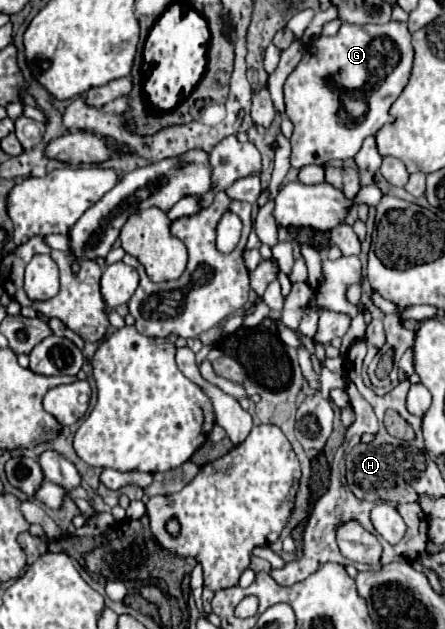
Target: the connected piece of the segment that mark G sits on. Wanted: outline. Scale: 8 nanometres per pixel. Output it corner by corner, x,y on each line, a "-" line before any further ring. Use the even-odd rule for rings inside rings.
389,21
385,25
357,27
343,23
333,37
317,37
303,53
301,63
285,81
287,117
295,125
291,135
291,167
325,165
329,161
345,161
357,155
365,137
375,135
383,125
391,123
391,103
405,89
415,51
407,23
-
343,91
363,91
369,105
359,121
351,121
341,109

